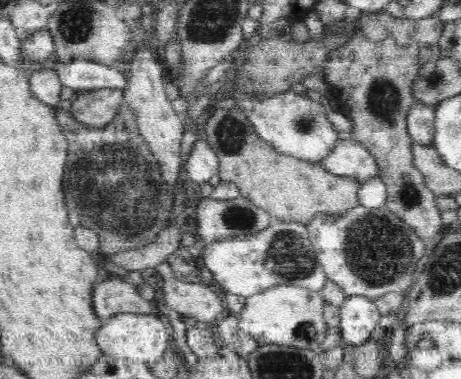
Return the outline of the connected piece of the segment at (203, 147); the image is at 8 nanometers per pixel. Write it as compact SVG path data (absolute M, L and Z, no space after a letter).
M198 139L186 162L186 179L192 189L198 189L203 182L219 173L219 161L210 143Z

